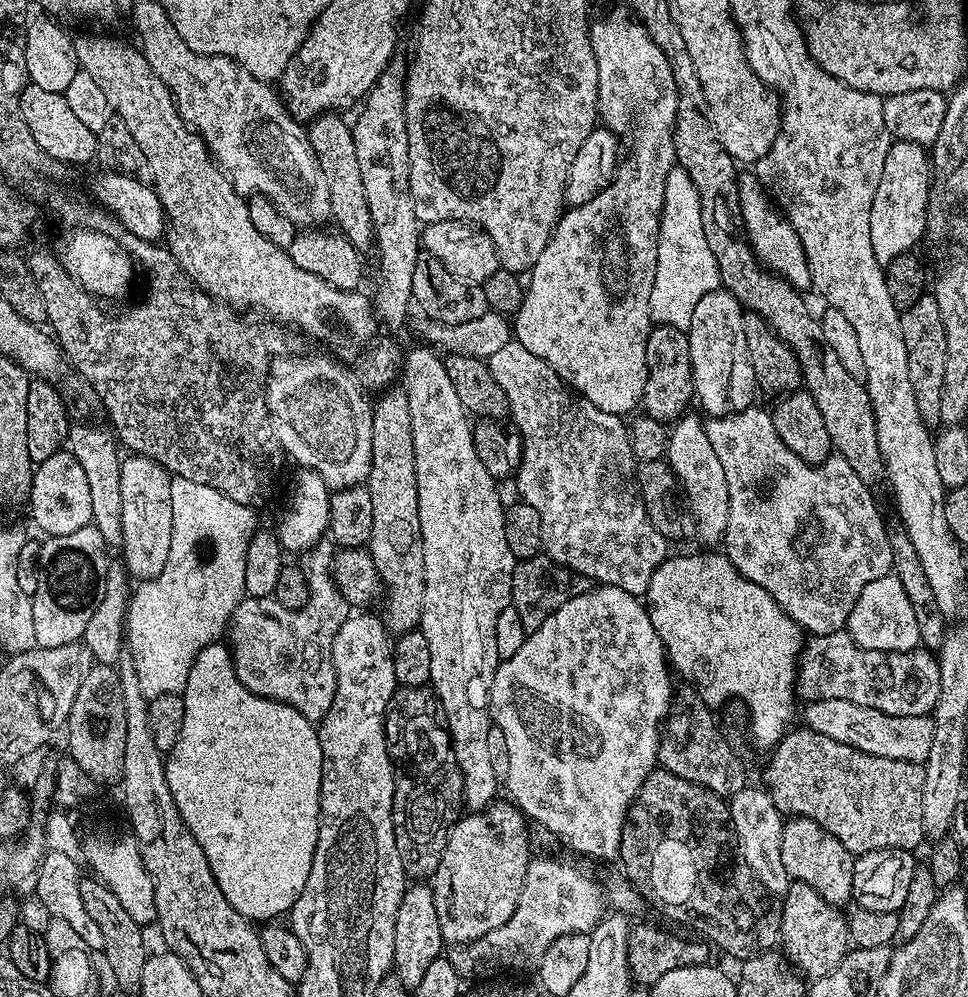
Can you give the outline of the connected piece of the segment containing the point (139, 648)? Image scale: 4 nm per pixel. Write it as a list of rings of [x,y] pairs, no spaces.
[[[173,479],[170,486],[170,510],[174,514],[174,526],[170,530],[170,554],[166,558],[166,566],[162,566],[162,570],[153,580],[139,581],[135,585],[134,591],[131,593],[127,603],[126,652],[134,662],[134,670],[138,672],[138,686],[142,686],[142,694],[148,701],[158,698],[158,694],[183,693],[186,686],[186,678],[190,674],[190,666],[194,662],[194,658],[198,658],[198,654],[207,644],[219,641],[225,635],[228,619],[232,616],[232,611],[244,601],[246,595],[244,587],[246,586],[247,547],[250,546],[253,533],[258,528],[256,516],[252,513],[255,511],[249,505],[234,502],[230,498],[226,498],[226,494],[222,494],[218,489],[211,488],[205,484],[199,484],[193,480]]]

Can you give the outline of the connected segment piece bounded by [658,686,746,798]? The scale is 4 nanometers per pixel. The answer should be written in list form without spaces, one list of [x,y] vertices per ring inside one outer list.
[[[691,687],[681,689],[675,693],[671,715],[662,725],[659,767],[670,770],[670,774],[678,774],[678,778],[686,778],[686,782],[694,782],[714,794],[730,798],[746,787],[744,764],[720,733],[716,725],[717,713],[704,704]]]

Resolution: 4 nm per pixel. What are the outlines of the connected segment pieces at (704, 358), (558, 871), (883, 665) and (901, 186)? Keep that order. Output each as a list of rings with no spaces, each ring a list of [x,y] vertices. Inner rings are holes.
[[[722,287],[715,288],[706,298],[701,298],[698,306],[694,306],[694,314],[690,318],[687,328],[688,341],[690,342],[690,362],[692,373],[696,379],[695,399],[700,400],[702,407],[708,411],[709,417],[733,416],[753,407],[755,396],[758,396],[758,385],[754,366],[750,366],[750,354],[746,350],[746,326],[744,325],[745,308],[740,305],[738,298]]]
[[[540,854],[529,862],[525,885],[522,886],[521,897],[518,898],[517,908],[504,925],[478,938],[470,944],[453,947],[450,959],[454,970],[461,978],[472,976],[475,972],[492,972],[505,964],[508,968],[528,968],[539,965],[540,959],[550,950],[550,946],[558,938],[591,933],[592,929],[602,919],[606,912],[606,892],[588,872],[583,872],[576,864],[568,860],[555,860],[552,854]]]
[[[847,630],[812,636],[805,643],[796,669],[794,689],[801,701],[842,698],[882,714],[927,716],[939,696],[939,661],[928,650],[878,652],[858,648]]]
[[[901,140],[893,143],[888,151],[878,184],[874,203],[870,210],[870,238],[877,261],[886,266],[894,258],[907,255],[926,234],[928,200],[931,196],[932,164],[930,152],[925,145],[911,144]]]

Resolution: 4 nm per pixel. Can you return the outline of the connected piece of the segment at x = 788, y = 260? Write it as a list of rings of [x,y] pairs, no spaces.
[[[755,174],[741,175],[736,181],[734,196],[740,199],[738,220],[744,223],[743,235],[750,245],[751,251],[756,253],[756,259],[768,269],[782,277],[795,288],[808,290],[812,288],[812,271],[804,253],[802,242],[794,230],[794,226],[787,216],[776,207],[776,201],[768,195],[767,190]]]

